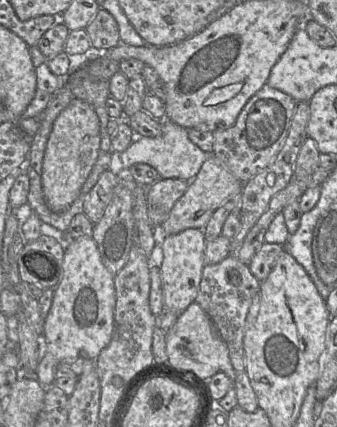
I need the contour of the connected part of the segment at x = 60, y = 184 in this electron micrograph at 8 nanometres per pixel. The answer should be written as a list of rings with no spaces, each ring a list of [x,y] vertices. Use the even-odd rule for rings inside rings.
[[[73,98],[53,123],[46,145],[41,173],[45,202],[52,212],[65,211],[79,196],[100,152],[100,126],[94,108]]]

